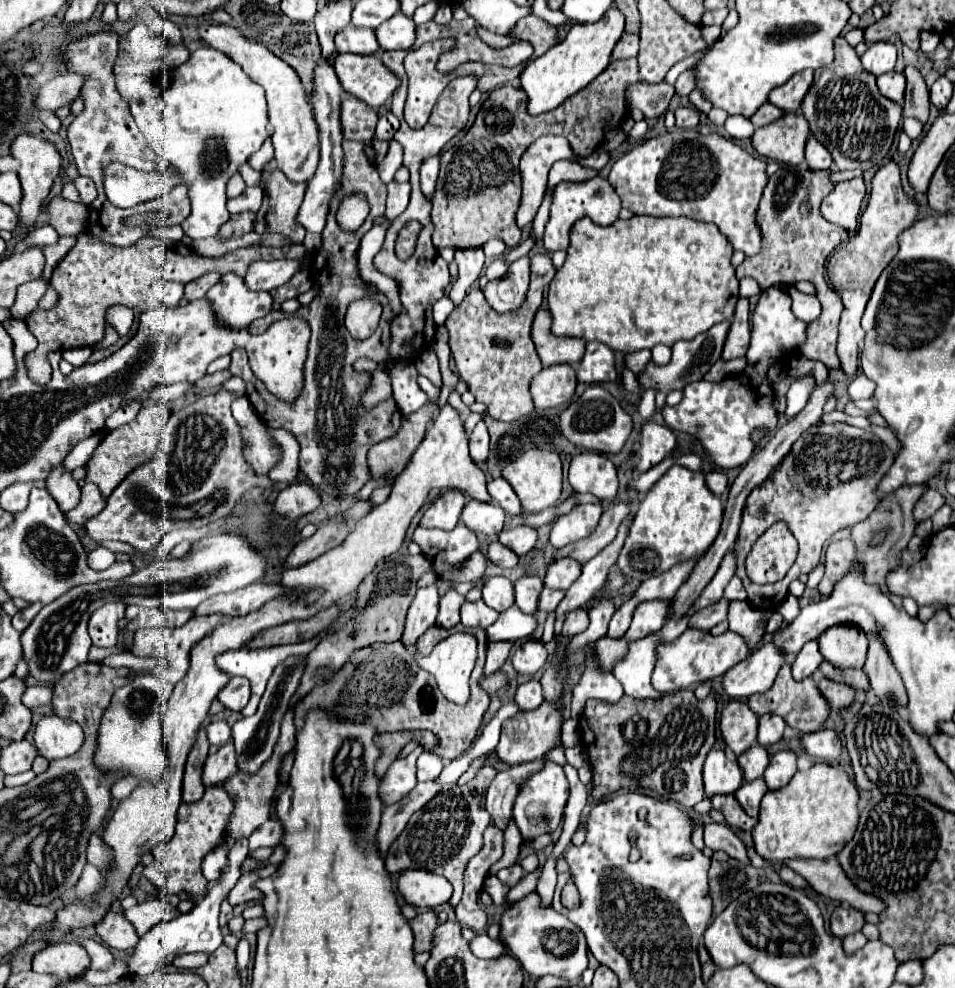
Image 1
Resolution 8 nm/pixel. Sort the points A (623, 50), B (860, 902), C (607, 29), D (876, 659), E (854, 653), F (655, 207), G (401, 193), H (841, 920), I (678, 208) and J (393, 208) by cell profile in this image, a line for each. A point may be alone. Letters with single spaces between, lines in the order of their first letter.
A
B
C
D
E
F I
G J
H

